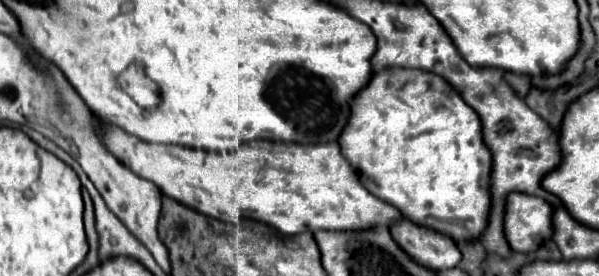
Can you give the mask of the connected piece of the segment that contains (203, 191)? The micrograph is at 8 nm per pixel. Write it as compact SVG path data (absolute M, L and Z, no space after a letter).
M112 124L106 126L106 144L110 144L114 156L122 158L124 164L130 164L130 168L134 168L134 172L138 172L142 178L152 180L158 188L162 188L162 192L168 198L174 198L180 204L186 204L206 216L214 216L220 220L222 220L222 208L230 206L230 198L236 202L244 218L270 224L288 236L302 232L318 232L318 230L356 232L356 230L374 230L378 226L390 230L394 222L402 218L402 214L394 206L384 204L382 200L366 192L350 162L340 154L338 144L302 146L302 144L270 144L260 140L254 144L244 144L232 154L214 154L214 152L194 152L192 148L178 148L172 144L170 146L146 144L136 136L124 134L120 128L114 128Z

